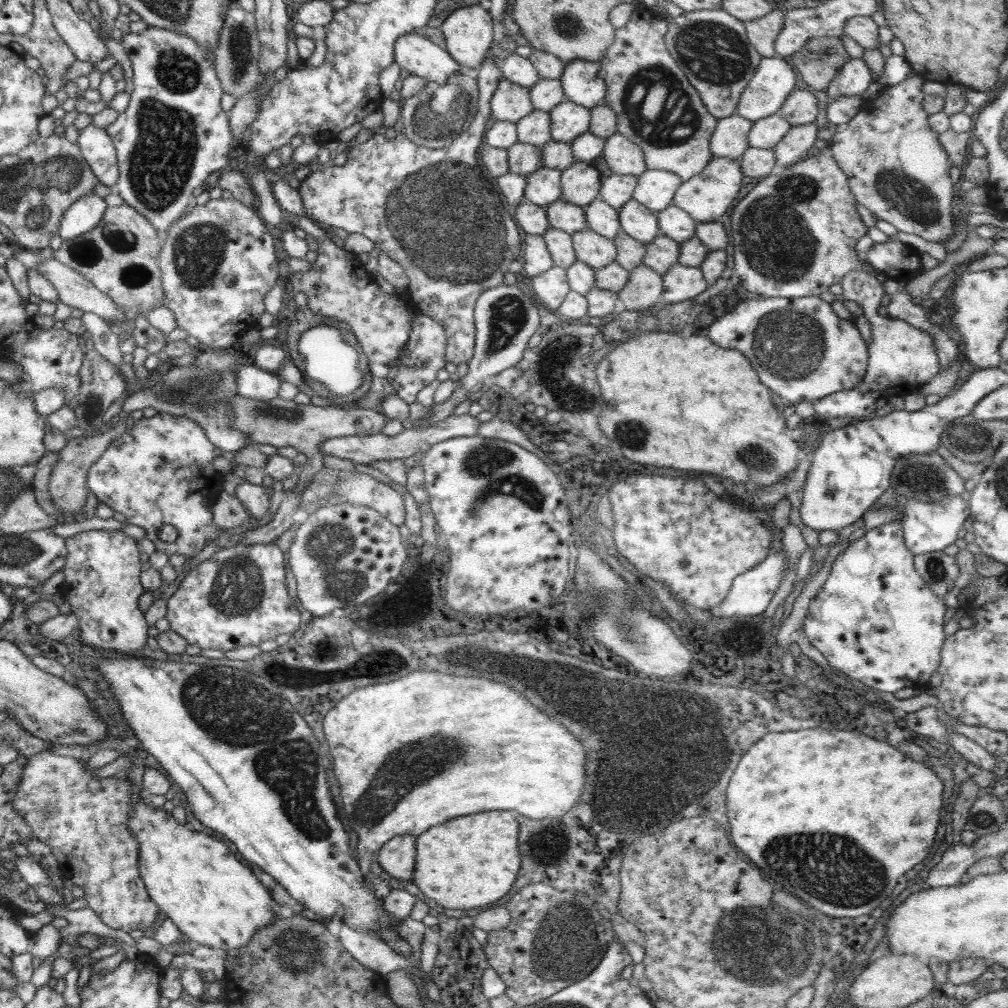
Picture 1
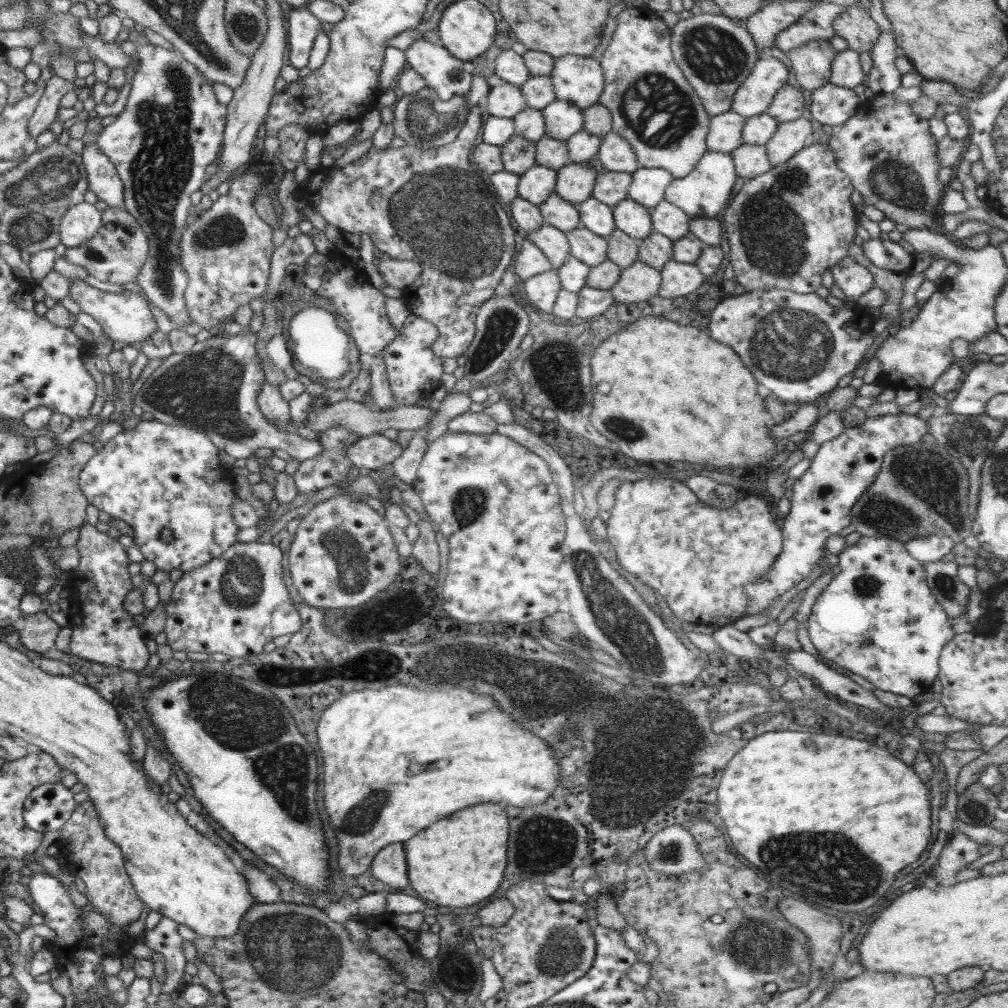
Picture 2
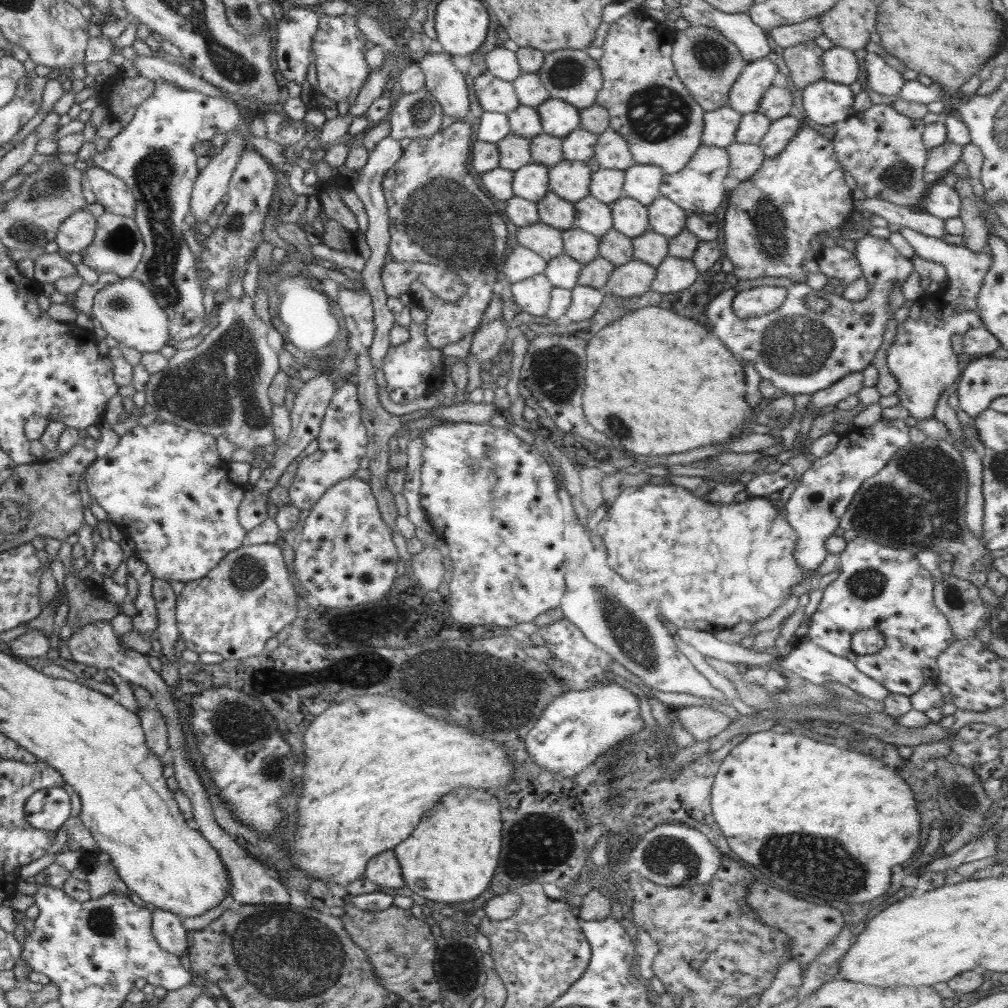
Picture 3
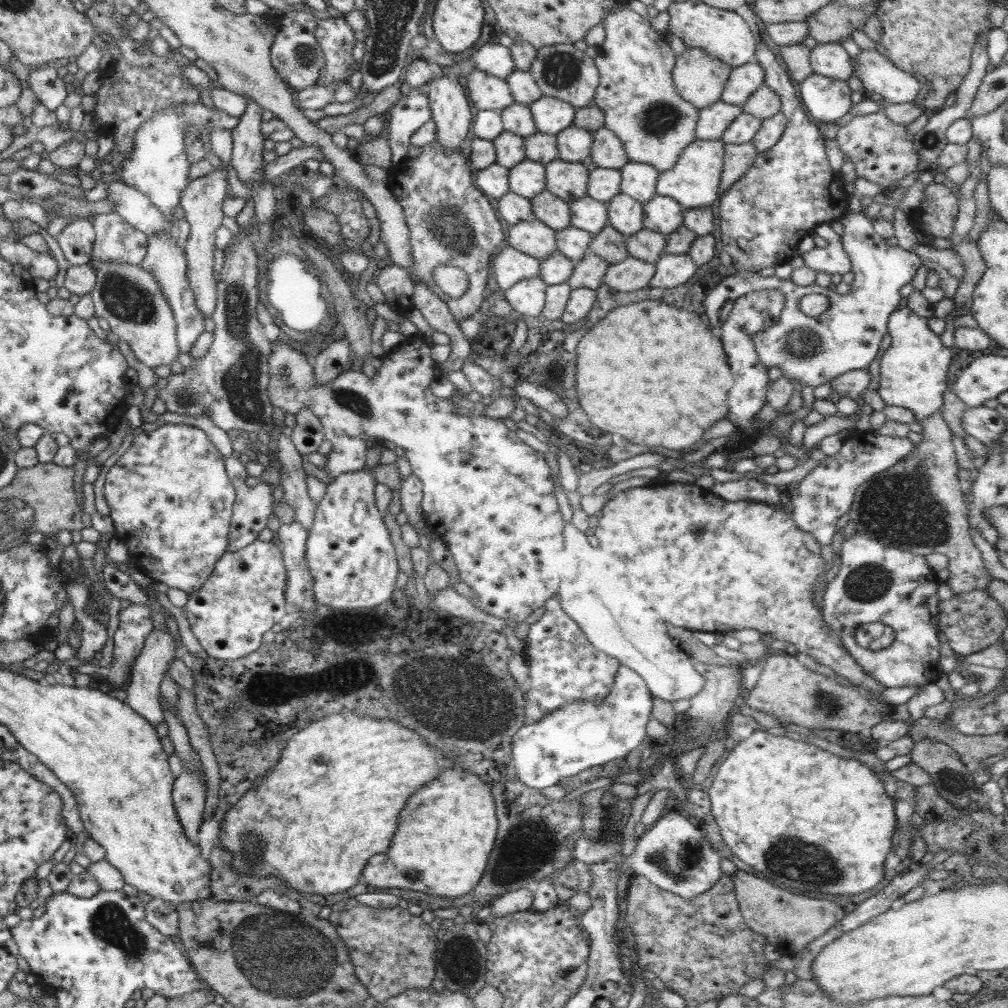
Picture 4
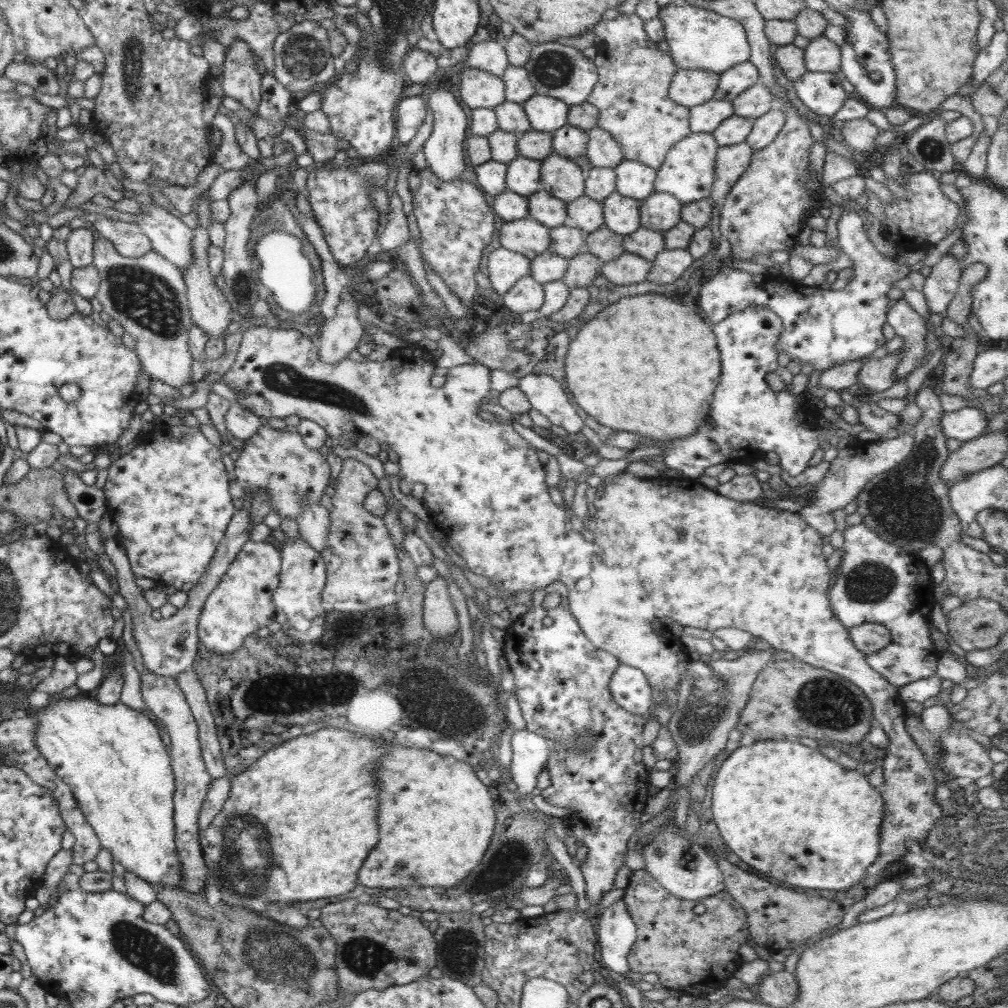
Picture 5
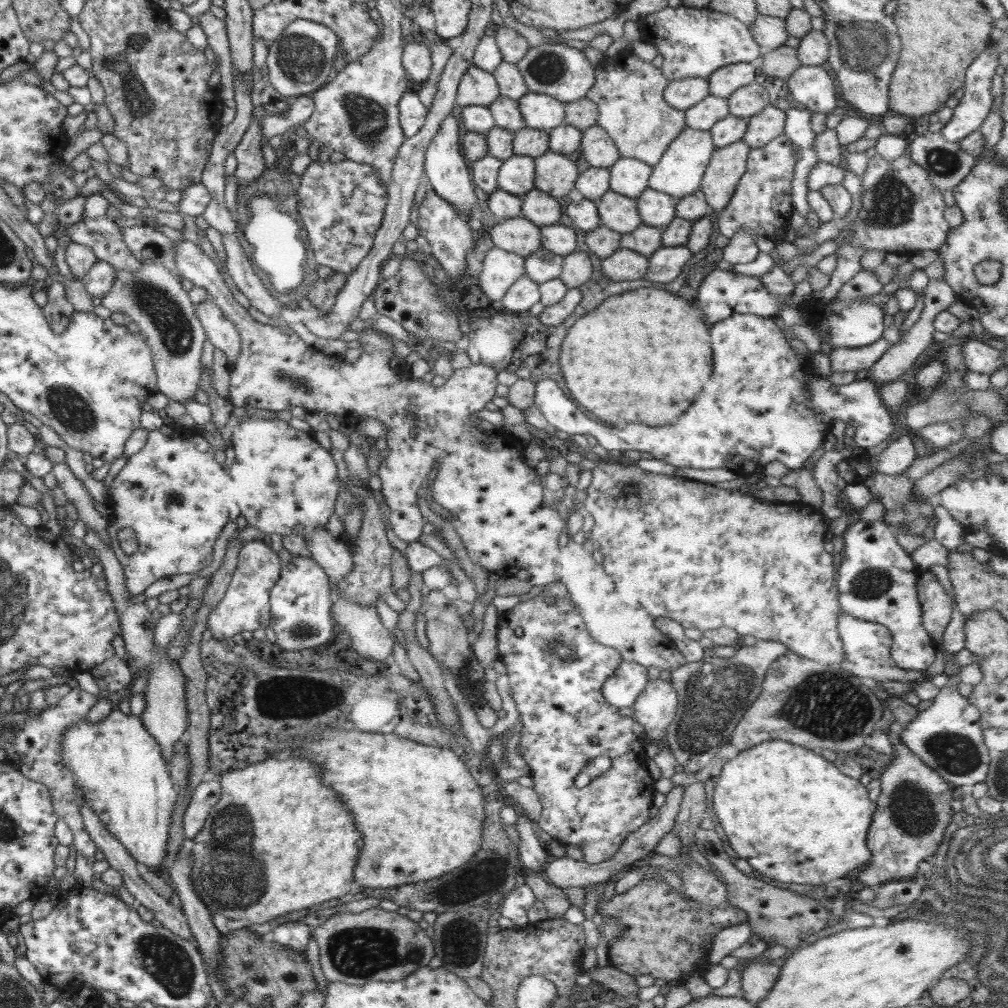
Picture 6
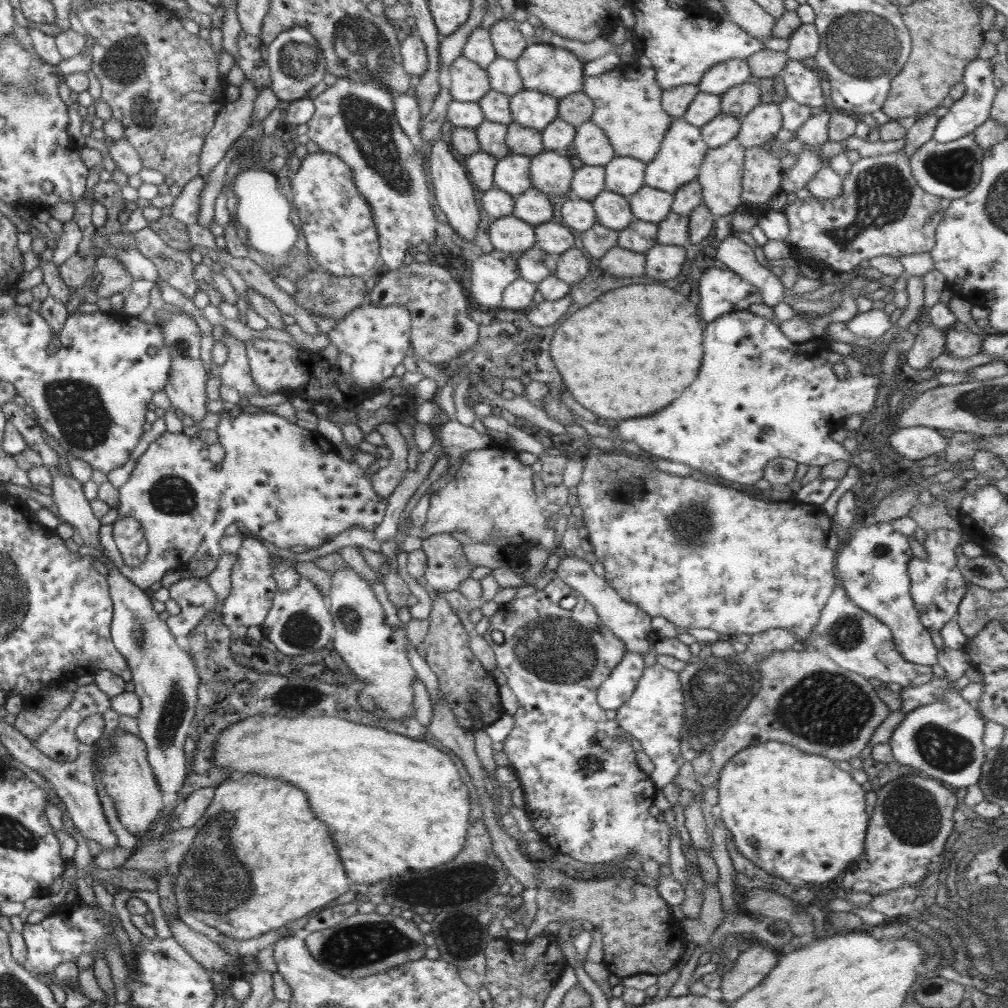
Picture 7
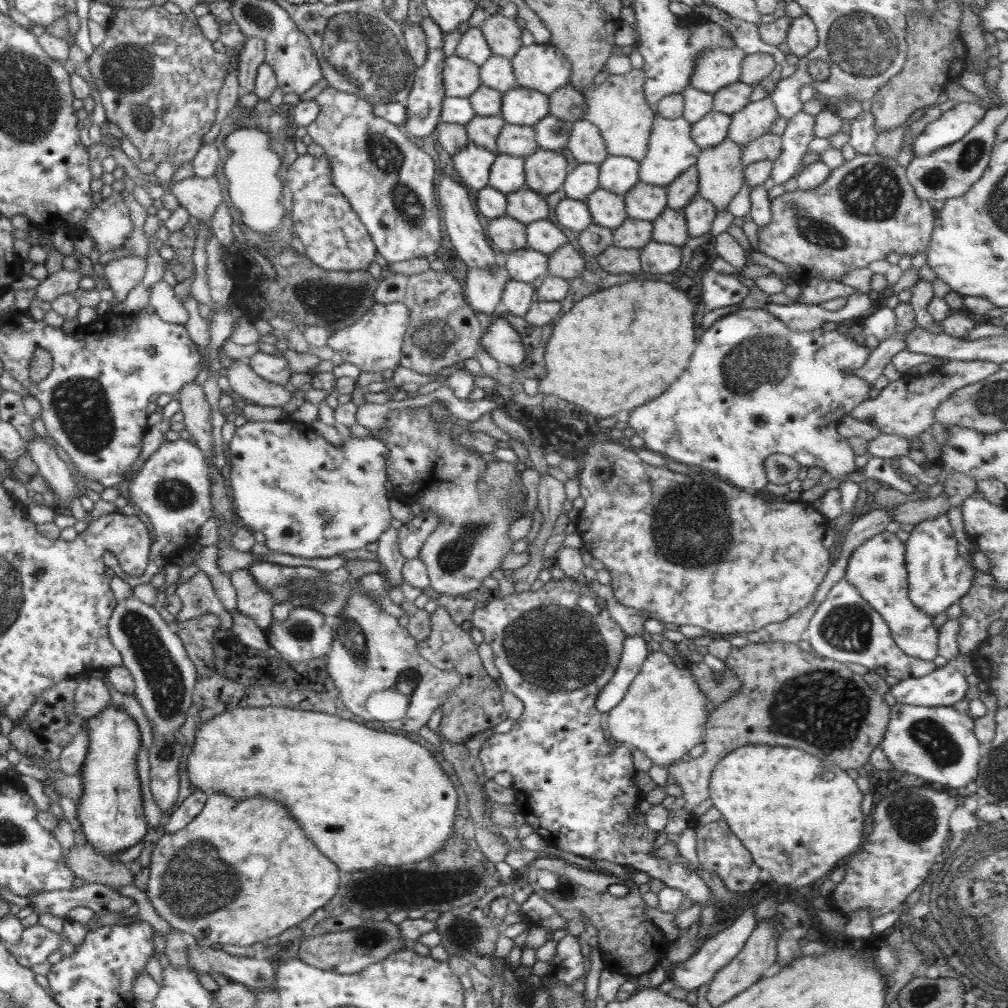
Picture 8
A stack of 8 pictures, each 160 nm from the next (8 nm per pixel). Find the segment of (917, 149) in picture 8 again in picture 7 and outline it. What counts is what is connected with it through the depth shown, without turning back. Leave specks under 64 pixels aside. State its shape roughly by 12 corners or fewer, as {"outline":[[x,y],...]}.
{"outline":[[989,59],[964,69],[964,96],[939,118],[932,139],[958,140],[990,119],[997,87]]}

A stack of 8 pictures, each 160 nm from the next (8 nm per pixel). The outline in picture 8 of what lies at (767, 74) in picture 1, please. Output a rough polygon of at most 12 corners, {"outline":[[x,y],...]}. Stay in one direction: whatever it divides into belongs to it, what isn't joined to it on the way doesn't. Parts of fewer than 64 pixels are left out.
{"outline":[[745,52],[697,56],[690,85],[715,93],[739,80]]}

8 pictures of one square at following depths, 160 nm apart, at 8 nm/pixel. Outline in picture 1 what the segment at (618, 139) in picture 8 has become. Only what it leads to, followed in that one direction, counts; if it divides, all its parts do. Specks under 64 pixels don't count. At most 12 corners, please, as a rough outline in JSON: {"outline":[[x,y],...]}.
{"outline":[[643,5],[599,60],[599,105],[647,169],[687,181],[717,118]]}

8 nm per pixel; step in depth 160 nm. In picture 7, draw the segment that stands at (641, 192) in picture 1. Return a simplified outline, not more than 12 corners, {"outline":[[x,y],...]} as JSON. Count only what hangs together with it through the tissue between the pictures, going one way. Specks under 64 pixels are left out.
{"outline":[[615,156],[606,189],[627,197],[645,186],[647,163]]}

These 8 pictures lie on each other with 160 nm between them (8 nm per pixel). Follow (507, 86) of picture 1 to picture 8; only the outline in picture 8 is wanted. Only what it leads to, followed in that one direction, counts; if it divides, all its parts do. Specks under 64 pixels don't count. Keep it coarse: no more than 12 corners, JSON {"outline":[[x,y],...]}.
{"outline":[[455,54],[443,68],[446,97],[469,97],[482,85],[479,66]]}

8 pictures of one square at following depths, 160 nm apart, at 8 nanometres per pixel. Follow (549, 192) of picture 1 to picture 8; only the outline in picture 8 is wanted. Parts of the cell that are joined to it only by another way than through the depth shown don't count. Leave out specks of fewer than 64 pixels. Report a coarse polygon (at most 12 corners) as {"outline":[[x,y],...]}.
{"outline":[[498,154],[489,186],[504,195],[525,187],[525,157]]}

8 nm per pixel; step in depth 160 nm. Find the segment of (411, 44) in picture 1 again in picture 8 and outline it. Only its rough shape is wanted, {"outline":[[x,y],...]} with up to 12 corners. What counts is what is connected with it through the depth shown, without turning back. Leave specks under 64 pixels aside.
{"outline":[[443,173],[437,204],[469,269],[497,264],[473,192]]}

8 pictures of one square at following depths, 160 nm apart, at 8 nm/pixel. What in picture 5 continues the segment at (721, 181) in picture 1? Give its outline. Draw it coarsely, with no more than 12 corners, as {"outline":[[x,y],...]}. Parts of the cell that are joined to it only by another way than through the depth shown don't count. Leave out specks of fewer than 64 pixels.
{"outline":[[690,133],[657,168],[655,192],[709,199],[718,143]]}

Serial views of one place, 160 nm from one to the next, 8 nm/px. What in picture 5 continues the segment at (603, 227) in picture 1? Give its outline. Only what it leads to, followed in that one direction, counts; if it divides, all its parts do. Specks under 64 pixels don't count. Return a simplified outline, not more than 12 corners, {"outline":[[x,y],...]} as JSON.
{"outline":[[585,195],[566,214],[586,234],[604,225],[602,203]]}

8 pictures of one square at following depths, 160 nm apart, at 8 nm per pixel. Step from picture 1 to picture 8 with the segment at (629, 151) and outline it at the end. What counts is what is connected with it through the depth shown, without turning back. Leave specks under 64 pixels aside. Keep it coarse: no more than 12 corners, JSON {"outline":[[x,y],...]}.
{"outline":[[572,122],[567,147],[579,163],[609,155],[600,129]]}

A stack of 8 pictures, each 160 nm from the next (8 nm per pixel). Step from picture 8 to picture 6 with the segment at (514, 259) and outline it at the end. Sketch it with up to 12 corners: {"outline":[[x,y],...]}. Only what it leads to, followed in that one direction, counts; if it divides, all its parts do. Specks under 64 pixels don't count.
{"outline":[[542,247],[525,258],[525,275],[558,279],[564,258]]}

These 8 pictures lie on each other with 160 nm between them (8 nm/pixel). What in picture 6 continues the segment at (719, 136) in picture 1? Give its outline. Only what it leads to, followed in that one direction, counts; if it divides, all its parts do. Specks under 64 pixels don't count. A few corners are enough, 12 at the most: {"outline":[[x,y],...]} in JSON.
{"outline":[[709,94],[685,111],[685,124],[709,131],[730,111]]}

